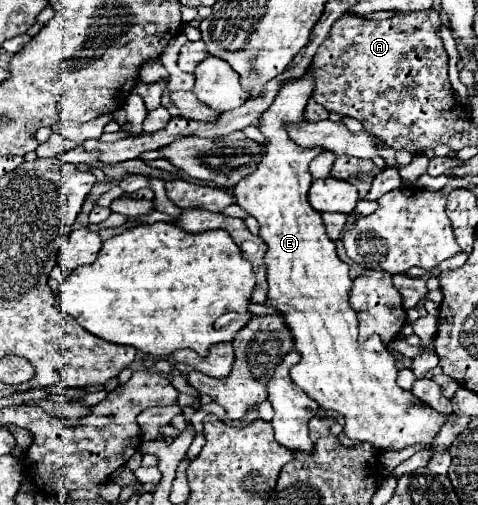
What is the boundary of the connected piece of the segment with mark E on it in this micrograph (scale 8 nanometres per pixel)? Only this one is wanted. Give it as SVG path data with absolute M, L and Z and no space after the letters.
M309 67L309 71L305 71L305 75L303 77L299 77L299 79L289 79L287 83L283 83L281 85L281 89L279 89L279 93L277 93L277 97L275 97L275 101L271 103L271 107L259 117L259 129L261 129L261 133L265 135L265 143L263 143L263 155L261 155L261 161L259 161L259 165L257 165L257 169L251 173L251 175L247 175L247 177L243 177L235 187L233 187L233 195L237 197L237 203L249 213L249 215L253 215L257 221L259 221L259 237L265 241L265 245L267 245L267 253L265 253L265 265L267 265L267 285L269 285L269 289L267 289L267 297L269 297L269 303L279 311L279 313L283 313L285 315L285 321L287 321L287 325L291 327L291 333L293 333L293 339L295 339L295 347L297 347L297 351L301 353L301 361L291 369L291 379L309 395L309 397L313 397L317 403L319 403L319 407L321 409L325 409L325 411L329 411L329 409L333 409L333 411L337 411L337 413L341 413L343 415L343 421L345 421L345 425L343 425L343 433L349 437L349 439L357 439L357 441L367 441L367 443L371 443L371 447L375 447L375 451L377 453L383 453L383 451L399 451L399 449L405 449L405 447L411 447L411 445L421 445L421 451L431 451L431 453L435 453L435 449L433 449L433 441L435 441L435 437L437 437L437 433L441 431L441 427L443 427L443 423L447 421L447 417L445 415L441 415L441 413L437 413L437 411L433 411L431 407L427 407L425 403L421 403L421 399L419 397L415 397L413 395L413 391L405 391L405 389L401 389L397 383L395 383L395 379L397 379L397 359L393 357L393 353L389 353L387 351L387 347L381 343L381 339L379 337L369 337L363 345L359 345L358 343L358 321L357 321L357 311L349 305L349 293L351 293L351 285L353 285L353 281L351 281L351 277L349 277L349 265L347 263L343 263L339 257L337 257L337 251L335 251L335 245L333 245L333 241L327 237L327 233L325 233L325 225L323 225L323 221L321 221L321 213L317 213L311 205L309 205L309 199L307 199L307 193L309 193L309 189L311 189L311 183L313 183L313 177L311 177L311 173L309 173L309 163L321 153L319 151L319 147L313 147L313 149L305 149L305 147L299 147L289 135L287 135L287 127L289 125L295 125L295 123L301 123L303 121L303 111L305 111L305 105L307 105L307 99L311 97L311 93L313 93L313 75L311 75L311 67Z

